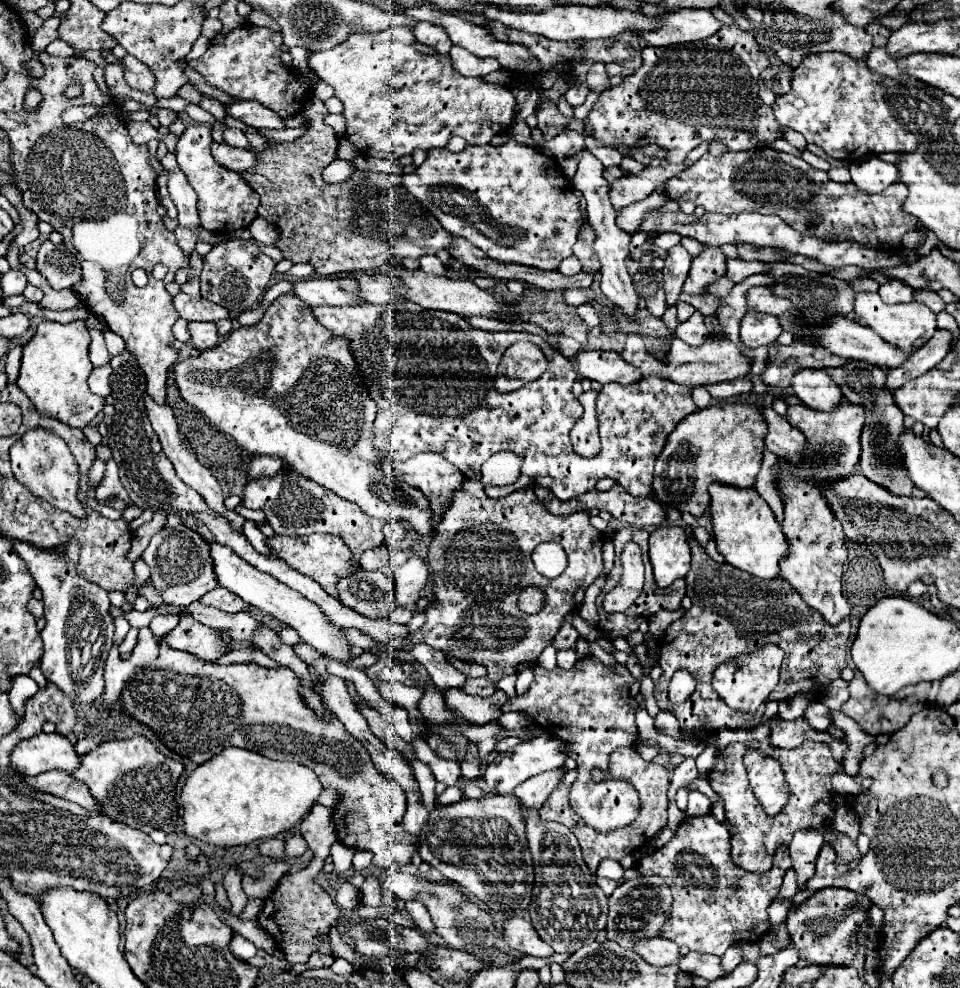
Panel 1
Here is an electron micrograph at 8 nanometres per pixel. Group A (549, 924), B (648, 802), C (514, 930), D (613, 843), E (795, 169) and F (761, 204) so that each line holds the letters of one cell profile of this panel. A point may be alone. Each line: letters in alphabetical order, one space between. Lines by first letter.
A
B D
C
E F

